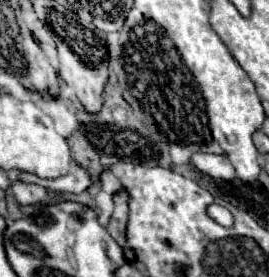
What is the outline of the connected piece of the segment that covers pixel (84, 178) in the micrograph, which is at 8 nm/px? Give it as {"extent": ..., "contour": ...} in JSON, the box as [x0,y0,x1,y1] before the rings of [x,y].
{"extent":[19,166,91,194],"contour":[[[75,166],[73,172],[57,178],[57,180],[43,180],[43,178],[27,174],[27,172],[19,174],[19,178],[25,182],[31,182],[31,184],[39,184],[43,188],[55,190],[55,192],[71,192],[71,194],[81,194],[91,186],[91,176],[83,166]]]}

